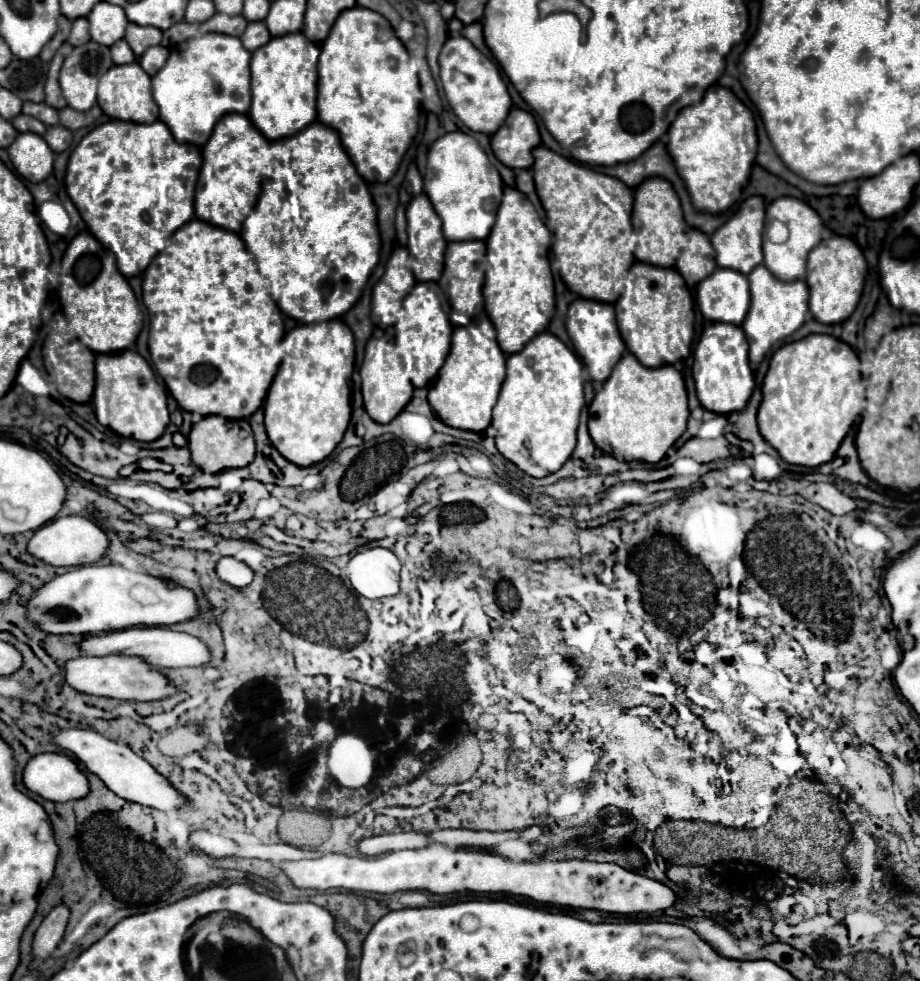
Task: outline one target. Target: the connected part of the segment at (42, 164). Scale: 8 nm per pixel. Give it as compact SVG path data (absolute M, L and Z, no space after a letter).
M18 134L16 142L8 148L8 154L16 172L28 182L42 182L52 172L54 152L38 134Z

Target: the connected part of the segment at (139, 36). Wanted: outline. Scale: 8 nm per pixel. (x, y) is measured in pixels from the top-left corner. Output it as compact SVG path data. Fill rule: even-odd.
M128 24L128 30L126 30L126 36L124 40L132 46L132 52L136 56L142 56L142 52L150 46L156 46L160 44L160 38L162 38L162 32L154 26L138 26L138 24Z

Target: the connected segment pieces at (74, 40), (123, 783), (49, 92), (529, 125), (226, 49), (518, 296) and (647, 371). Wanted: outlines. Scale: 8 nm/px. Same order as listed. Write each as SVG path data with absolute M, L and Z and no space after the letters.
M78 18L72 22L72 32L70 32L70 38L68 42L72 46L82 46L90 40L90 34L88 34L88 20L86 18Z
M84 728L60 730L54 736L54 742L70 750L90 772L100 776L100 780L124 800L130 800L148 808L156 808L162 812L176 812L188 804L188 798L182 792L178 792L152 764L148 764L142 756L132 752L126 744L118 744L94 730L84 730Z
M56 54L52 58L50 70L48 70L48 80L46 80L46 100L44 102L48 106L56 108L56 110L60 110L60 108L66 106L66 100L64 100L64 96L60 92L60 84L58 84L58 72L60 72L62 62L64 62L64 56L60 56L60 54Z
M512 108L504 126L492 134L490 144L496 158L504 166L512 170L530 168L534 162L532 150L540 146L540 134L534 116L526 110Z
M208 32L204 36L190 38L172 48L166 66L156 76L152 76L152 94L160 108L160 120L164 124L168 124L168 128L172 130L172 134L178 142L192 142L194 146L204 146L204 142L208 142L208 138L212 134L214 124L224 114L230 114L230 112L246 114L248 112L248 108L250 108L248 62L250 62L250 52L244 50L244 44L240 42L240 38L228 36L228 34Z
M510 186L504 188L504 198L496 212L496 224L490 230L490 236L482 242L486 244L487 262L484 266L485 310L496 328L500 348L506 354L520 352L530 338L534 338L538 332L544 332L548 328L548 322L554 314L554 280L548 256L551 240L550 230L538 216L532 202L520 190Z
M624 354L614 366L602 390L590 404L588 430L594 444L618 460L640 460L656 464L682 436L688 420L686 386L674 366L646 368L634 354Z

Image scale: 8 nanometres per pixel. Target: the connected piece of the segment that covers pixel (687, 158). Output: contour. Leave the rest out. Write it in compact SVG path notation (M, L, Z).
M710 86L700 104L686 106L668 130L668 152L682 176L692 204L700 212L720 214L728 210L748 182L758 148L752 112L734 96L732 90Z

